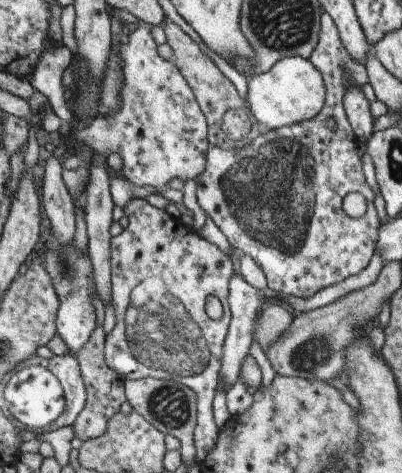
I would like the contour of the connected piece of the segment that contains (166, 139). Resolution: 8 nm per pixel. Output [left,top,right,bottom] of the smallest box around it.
[65,19,210,189]

